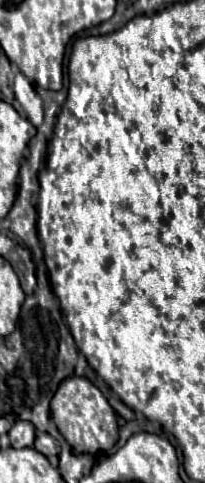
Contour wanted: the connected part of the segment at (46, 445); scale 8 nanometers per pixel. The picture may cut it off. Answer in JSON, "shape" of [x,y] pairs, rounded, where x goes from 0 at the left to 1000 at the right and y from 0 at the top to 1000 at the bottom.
{"shape":[[[180,894],[171,928],[180,928],[200,940],[220,940],[229,952],[239,952],[259,965],[278,965],[278,957],[288,957],[288,952],[278,952],[288,919],[278,919],[278,911],[268,911],[259,903],[239,903],[239,899],[220,899],[220,894]]]}

